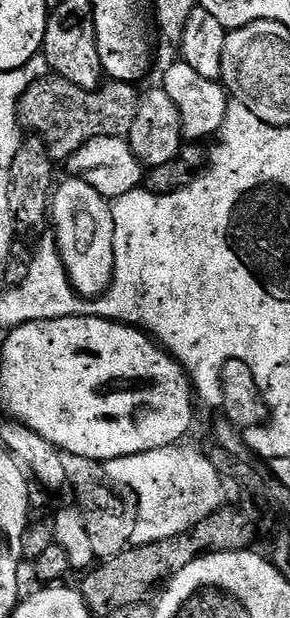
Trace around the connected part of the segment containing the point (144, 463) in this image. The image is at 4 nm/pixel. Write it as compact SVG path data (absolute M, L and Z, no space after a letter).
M182 444L166 448L148 450L134 456L118 457L103 465L109 483L117 490L124 509L131 514L128 526L128 541L131 546L150 544L158 540L166 540L170 536L178 536L194 524L206 520L214 511L223 505L223 477L214 468L207 455L201 450L188 448Z

